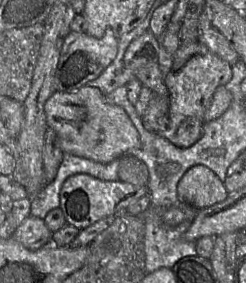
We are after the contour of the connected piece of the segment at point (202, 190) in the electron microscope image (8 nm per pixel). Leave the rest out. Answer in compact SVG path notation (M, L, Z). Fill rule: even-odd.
M196 165L185 172L177 186L181 202L188 203L198 211L223 202L228 197L228 191L220 178L208 167Z

